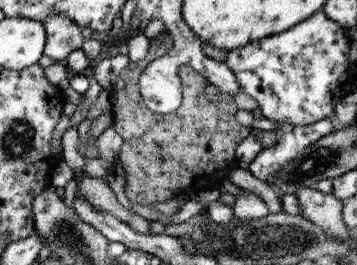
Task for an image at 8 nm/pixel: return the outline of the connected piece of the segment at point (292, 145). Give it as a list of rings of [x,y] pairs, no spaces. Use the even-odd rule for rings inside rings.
[[[330,118],[322,119],[314,124],[288,124],[279,120],[272,120],[280,125],[278,142],[274,146],[263,148],[262,152],[248,165],[250,171],[258,180],[265,183],[273,182],[273,178],[283,169],[283,165],[294,160],[299,152],[314,144],[323,136],[336,131],[339,125]]]

